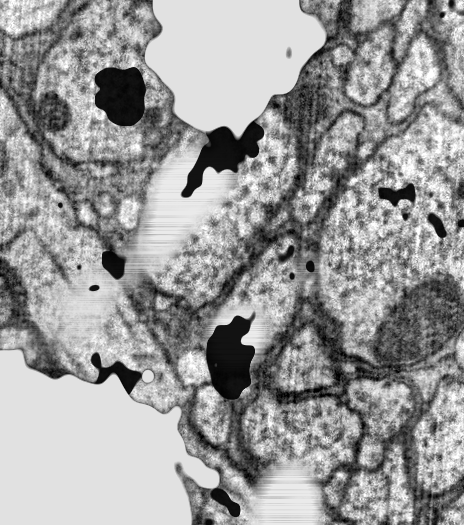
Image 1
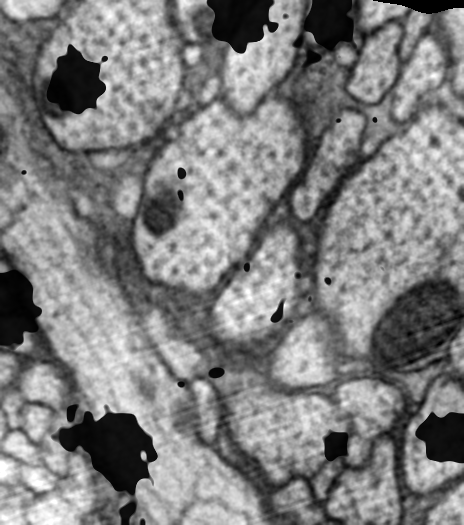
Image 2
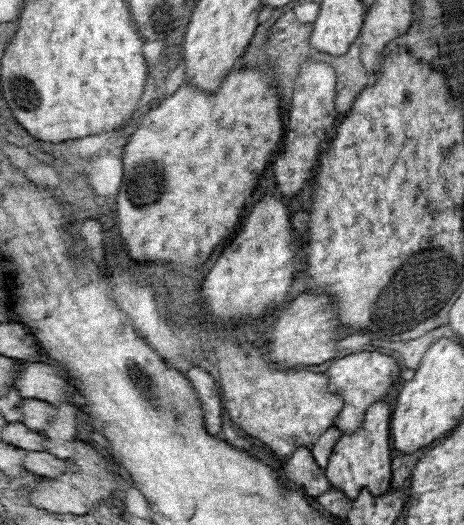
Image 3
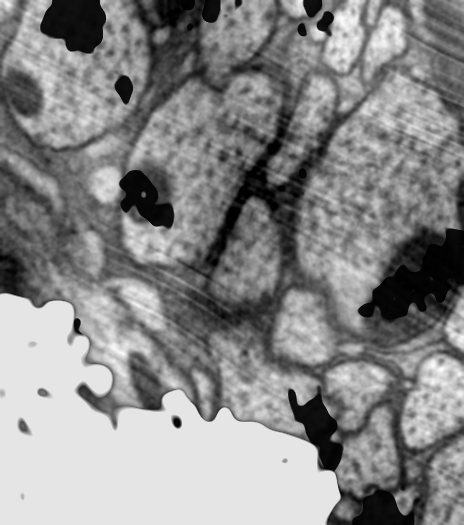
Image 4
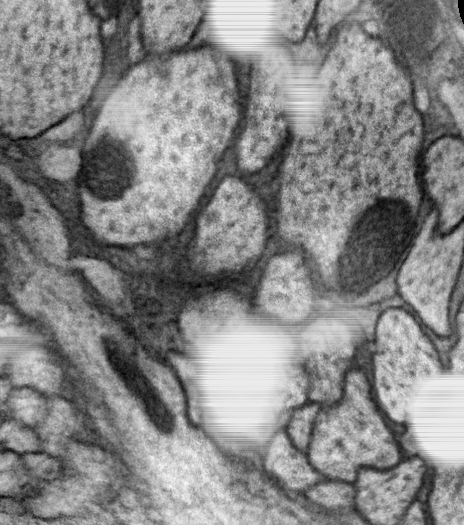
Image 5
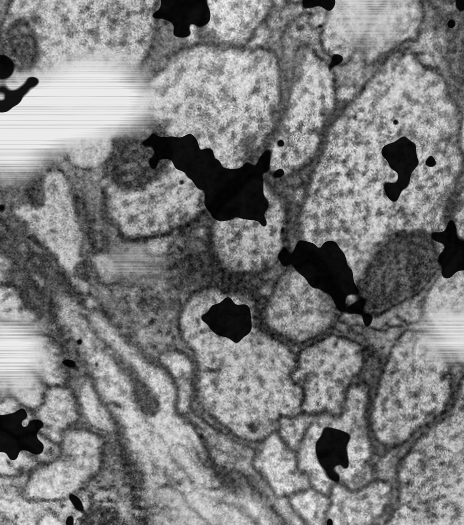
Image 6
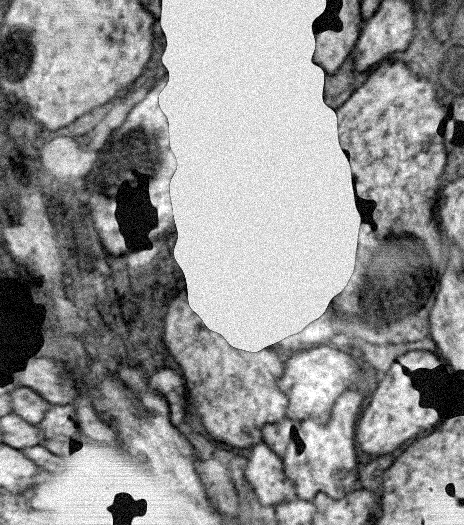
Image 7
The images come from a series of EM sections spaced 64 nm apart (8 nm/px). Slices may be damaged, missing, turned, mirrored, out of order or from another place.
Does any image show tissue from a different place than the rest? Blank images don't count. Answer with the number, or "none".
none

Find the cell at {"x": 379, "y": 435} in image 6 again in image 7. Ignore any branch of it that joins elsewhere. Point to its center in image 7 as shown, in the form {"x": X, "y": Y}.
{"x": 410, "y": 402}

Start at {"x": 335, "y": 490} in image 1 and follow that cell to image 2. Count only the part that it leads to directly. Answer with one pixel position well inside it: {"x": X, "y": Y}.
{"x": 322, "y": 484}

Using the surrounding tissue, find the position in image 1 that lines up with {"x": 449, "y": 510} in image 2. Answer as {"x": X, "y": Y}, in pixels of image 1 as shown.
{"x": 462, "y": 506}

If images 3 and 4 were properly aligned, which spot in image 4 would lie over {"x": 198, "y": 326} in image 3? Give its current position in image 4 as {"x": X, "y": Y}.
{"x": 204, "y": 323}

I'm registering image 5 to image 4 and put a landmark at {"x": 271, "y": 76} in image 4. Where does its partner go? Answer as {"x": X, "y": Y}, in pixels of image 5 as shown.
{"x": 213, "y": 56}

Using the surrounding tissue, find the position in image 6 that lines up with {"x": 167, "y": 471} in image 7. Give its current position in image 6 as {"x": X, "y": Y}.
{"x": 168, "y": 461}

